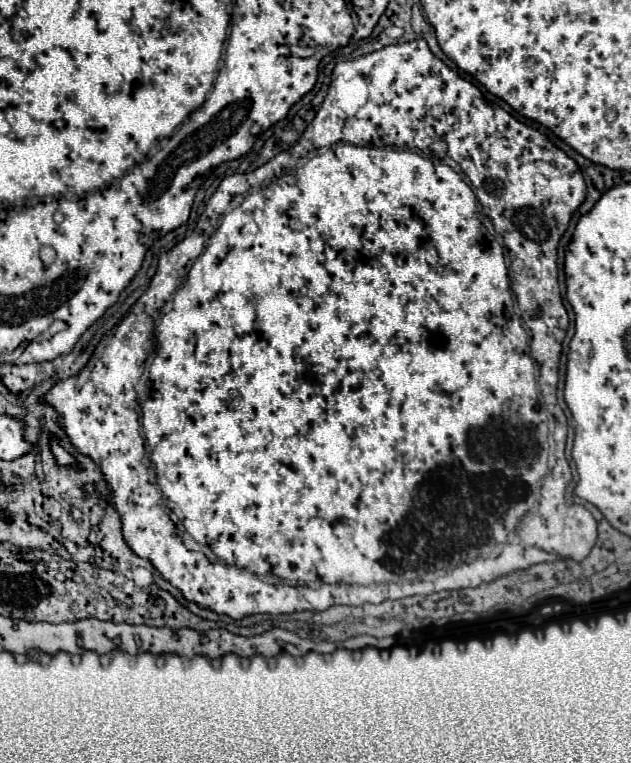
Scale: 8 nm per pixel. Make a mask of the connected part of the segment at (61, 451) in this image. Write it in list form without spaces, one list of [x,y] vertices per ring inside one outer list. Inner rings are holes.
[[[53,434],[49,436],[49,446],[51,446],[51,452],[53,452],[57,464],[77,464],[75,456],[71,456],[71,454],[59,444],[59,438],[57,438],[57,436],[53,436]]]

